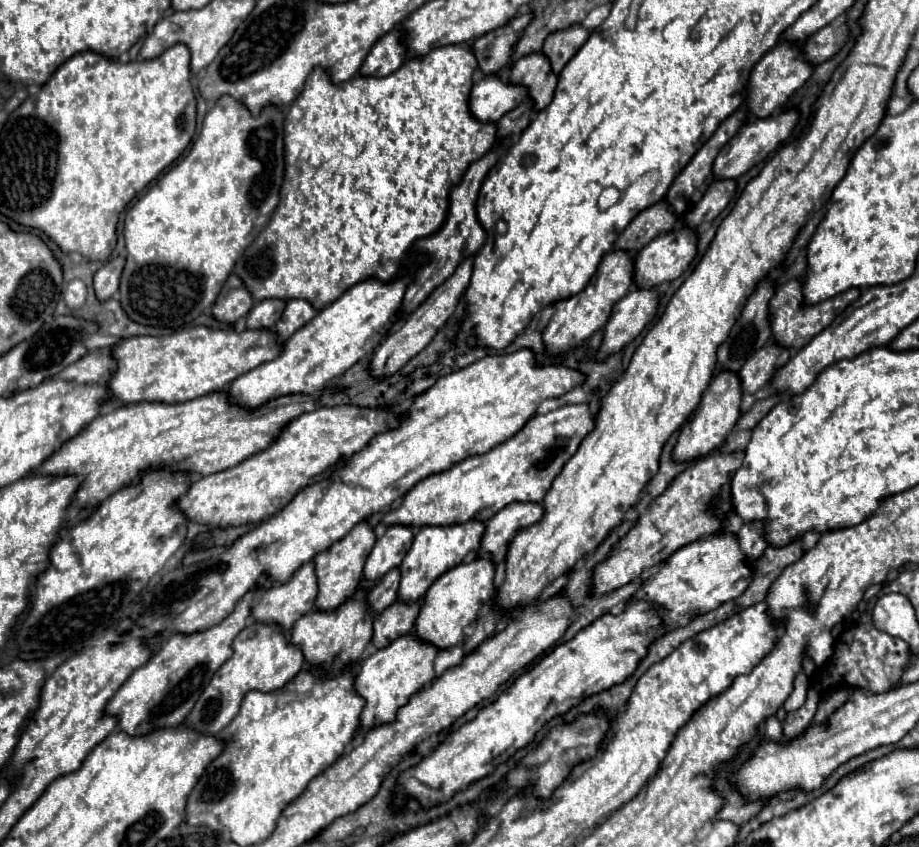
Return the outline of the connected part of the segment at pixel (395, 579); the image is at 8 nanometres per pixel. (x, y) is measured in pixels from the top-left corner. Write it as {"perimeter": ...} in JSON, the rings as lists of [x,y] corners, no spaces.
{"perimeter":[[[392,569],[376,587],[374,591],[370,591],[370,611],[376,613],[382,613],[390,603],[394,603],[396,599],[396,593],[398,593],[398,585],[400,585],[400,575],[398,575],[398,569]]]}

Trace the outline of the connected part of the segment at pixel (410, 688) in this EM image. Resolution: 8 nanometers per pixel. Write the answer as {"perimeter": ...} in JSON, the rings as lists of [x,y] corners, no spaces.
{"perimeter":[[[402,635],[392,641],[388,647],[374,651],[366,661],[362,661],[354,675],[354,689],[366,701],[364,711],[360,715],[360,727],[370,731],[370,727],[378,727],[378,723],[386,723],[386,719],[394,719],[394,711],[404,707],[410,695],[422,691],[434,677],[434,659],[440,653],[438,647],[430,643],[422,643],[414,635]]]}

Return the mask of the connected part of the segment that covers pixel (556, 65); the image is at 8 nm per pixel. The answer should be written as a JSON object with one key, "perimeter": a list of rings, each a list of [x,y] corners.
{"perimeter":[[[580,25],[570,27],[566,31],[554,33],[546,39],[542,53],[548,57],[552,71],[558,75],[562,71],[562,67],[576,55],[576,51],[582,47],[582,43],[588,39],[588,31],[582,29]]]}

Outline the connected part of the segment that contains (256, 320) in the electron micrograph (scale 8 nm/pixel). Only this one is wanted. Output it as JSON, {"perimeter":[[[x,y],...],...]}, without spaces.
{"perimeter":[[[268,299],[254,303],[246,317],[246,327],[274,327],[274,323],[280,319],[286,303],[278,299]]]}

